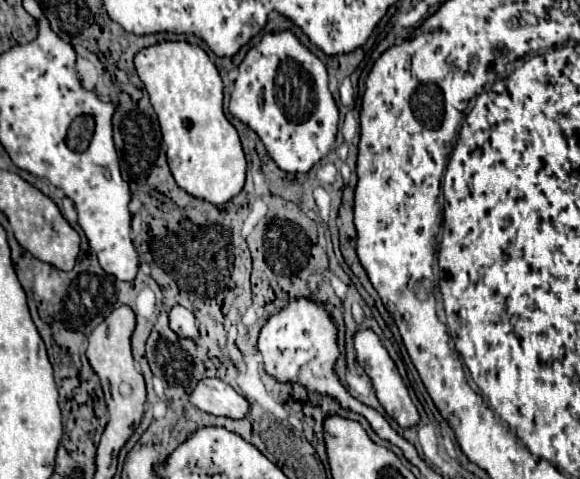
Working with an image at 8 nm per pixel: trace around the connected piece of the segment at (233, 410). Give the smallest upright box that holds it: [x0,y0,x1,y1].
[190,377,250,419]

